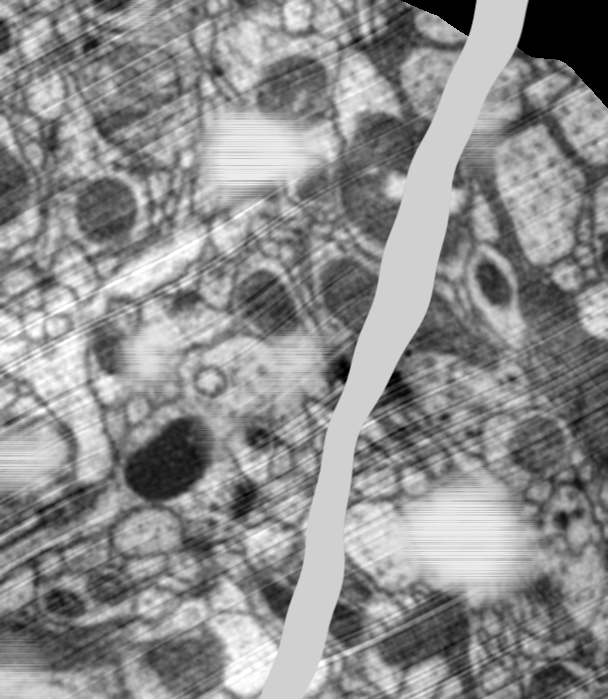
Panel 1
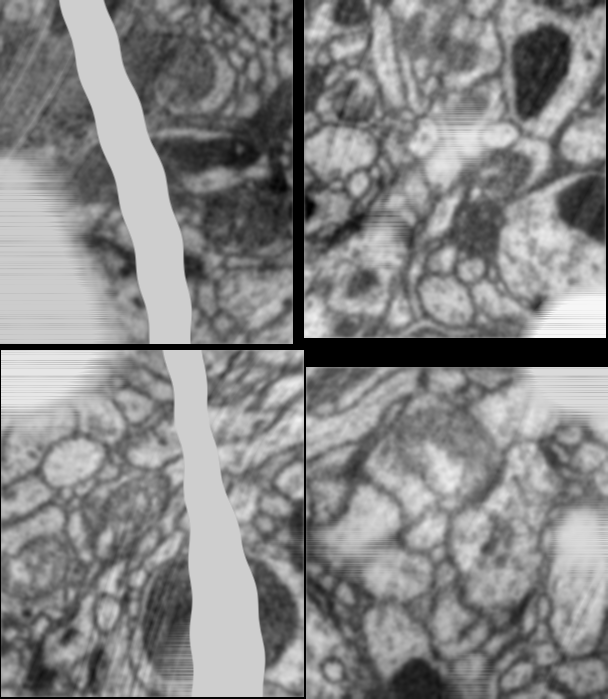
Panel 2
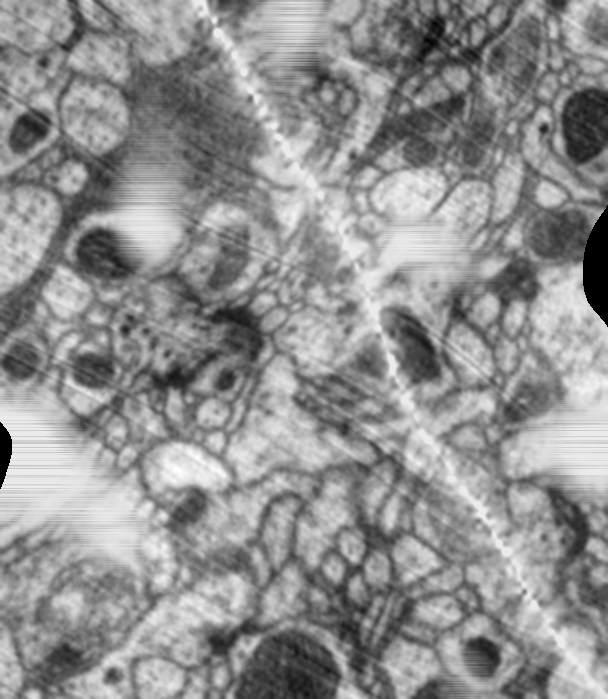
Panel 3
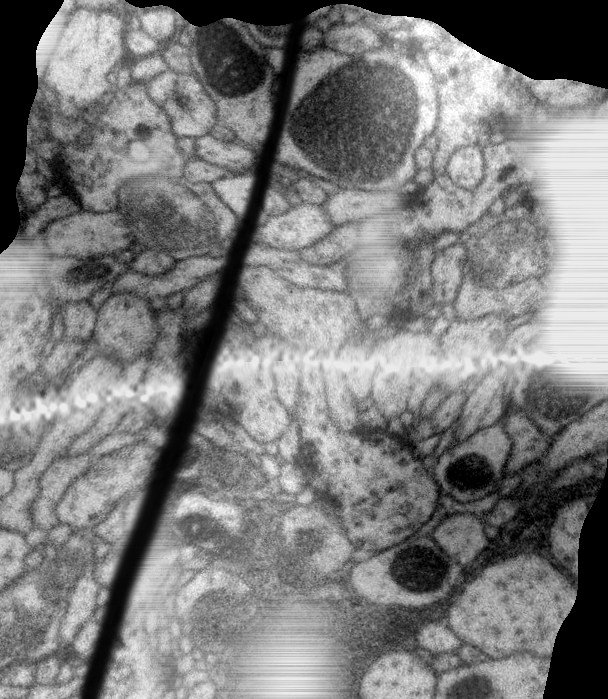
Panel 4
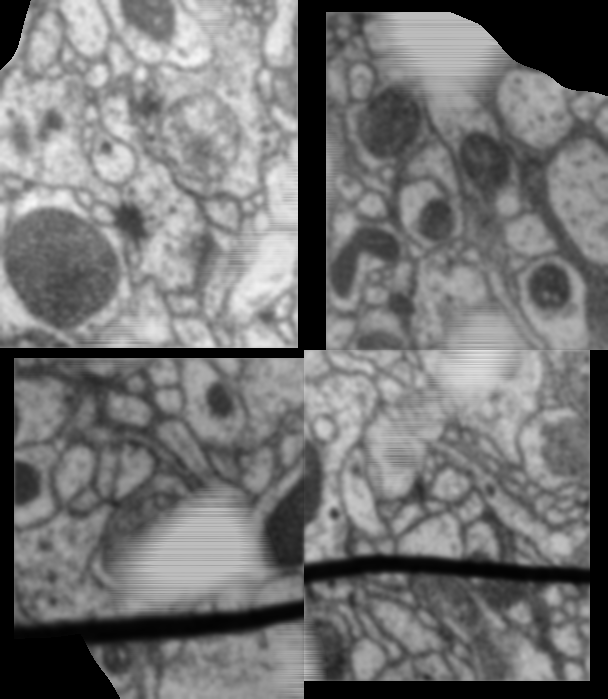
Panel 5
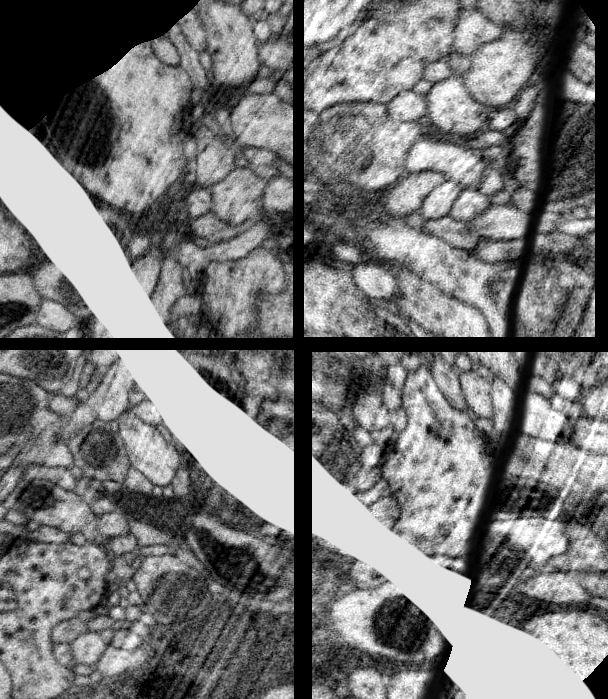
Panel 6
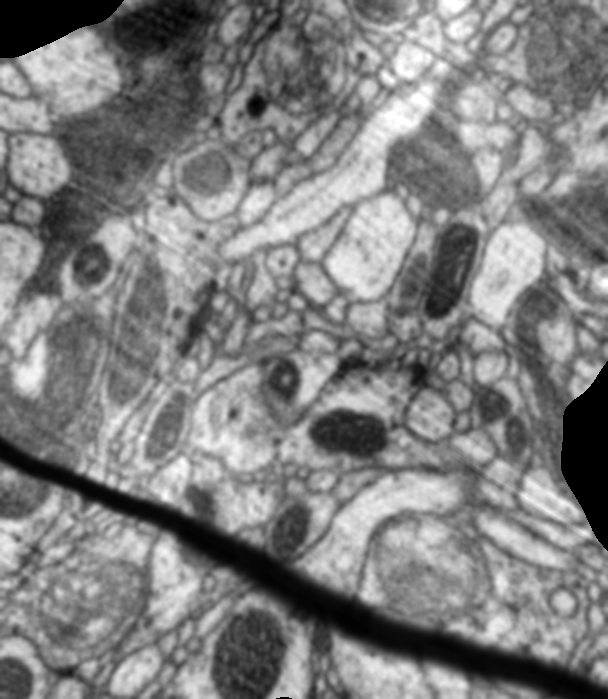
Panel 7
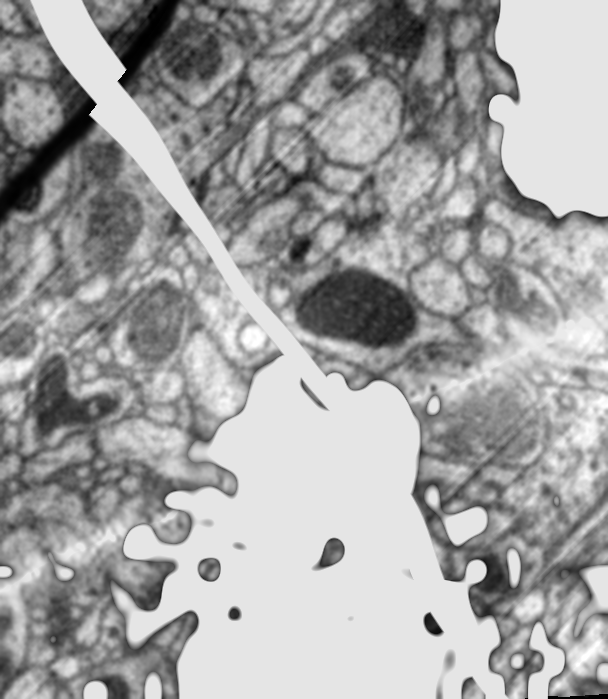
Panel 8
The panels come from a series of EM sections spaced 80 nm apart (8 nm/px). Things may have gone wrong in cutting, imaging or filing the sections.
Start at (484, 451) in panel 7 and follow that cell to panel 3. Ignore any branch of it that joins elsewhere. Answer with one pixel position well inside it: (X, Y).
(469, 406)

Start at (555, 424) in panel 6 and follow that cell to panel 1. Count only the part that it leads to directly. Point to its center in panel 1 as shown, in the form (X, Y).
(56, 370)

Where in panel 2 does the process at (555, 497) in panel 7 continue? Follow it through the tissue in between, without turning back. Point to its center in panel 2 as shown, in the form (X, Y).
(532, 410)

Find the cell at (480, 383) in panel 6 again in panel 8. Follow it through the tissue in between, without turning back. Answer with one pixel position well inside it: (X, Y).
(162, 386)

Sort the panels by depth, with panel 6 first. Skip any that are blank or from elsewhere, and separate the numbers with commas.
6, 2, 4, 3, 5, 8, 1, 7

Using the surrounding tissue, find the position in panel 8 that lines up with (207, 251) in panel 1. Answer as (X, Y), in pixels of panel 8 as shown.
(137, 411)

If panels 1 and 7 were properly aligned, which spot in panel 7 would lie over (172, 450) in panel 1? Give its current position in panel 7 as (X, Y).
(337, 439)

